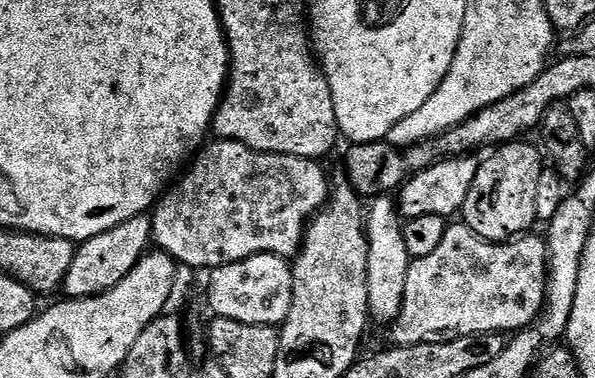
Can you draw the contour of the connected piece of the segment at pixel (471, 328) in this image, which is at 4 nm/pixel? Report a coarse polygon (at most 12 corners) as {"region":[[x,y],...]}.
{"region":[[462,221],[412,259],[394,346],[516,333],[547,298],[547,241]]}

